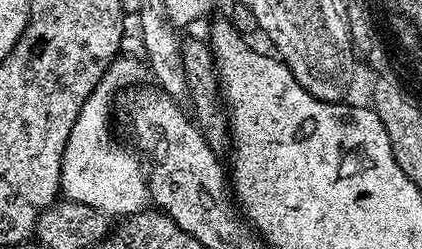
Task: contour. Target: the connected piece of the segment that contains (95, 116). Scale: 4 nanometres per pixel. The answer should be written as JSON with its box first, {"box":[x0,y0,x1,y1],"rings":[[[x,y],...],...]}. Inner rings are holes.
{"box":[61,61,151,216],"rings":[[[114,61],[106,70],[71,128],[61,161],[61,188],[64,197],[70,202],[87,204],[110,216],[137,216],[151,202],[146,171],[143,166],[141,170],[141,162],[132,149],[129,151],[109,138],[109,97],[116,90],[124,91],[133,78],[132,68],[121,61]]]}

